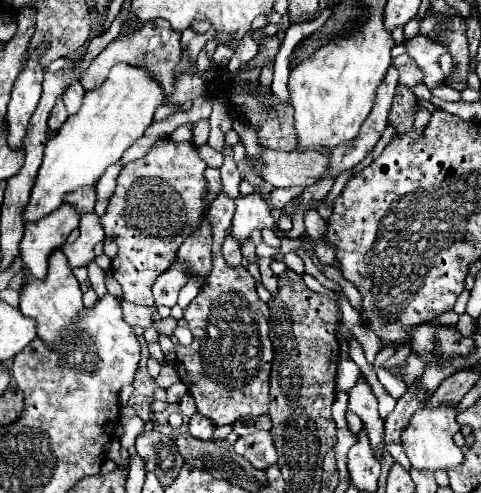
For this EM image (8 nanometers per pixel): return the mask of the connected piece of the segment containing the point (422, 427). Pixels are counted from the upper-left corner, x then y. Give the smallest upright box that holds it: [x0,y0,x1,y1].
[402,406,464,470]

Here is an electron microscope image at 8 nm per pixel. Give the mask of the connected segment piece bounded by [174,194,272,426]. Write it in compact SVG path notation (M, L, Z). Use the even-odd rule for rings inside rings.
M220 194L208 214L208 220L214 228L212 234L212 272L206 278L204 286L200 288L198 296L188 304L184 310L184 320L194 336L192 344L182 346L176 344L176 372L180 380L186 384L188 392L194 396L198 414L214 420L220 424L232 424L242 416L248 414L268 414L270 396L268 396L268 380L270 380L270 366L272 366L272 342L268 338L268 304L262 302L254 288L254 278L242 266L228 266L222 256L222 242L230 228L234 216L234 200Z

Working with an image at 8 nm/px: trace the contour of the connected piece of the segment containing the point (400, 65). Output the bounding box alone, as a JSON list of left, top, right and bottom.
[394,54,422,88]

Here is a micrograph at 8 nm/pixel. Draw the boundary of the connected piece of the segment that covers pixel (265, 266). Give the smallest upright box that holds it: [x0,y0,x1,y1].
[256,256,278,296]

